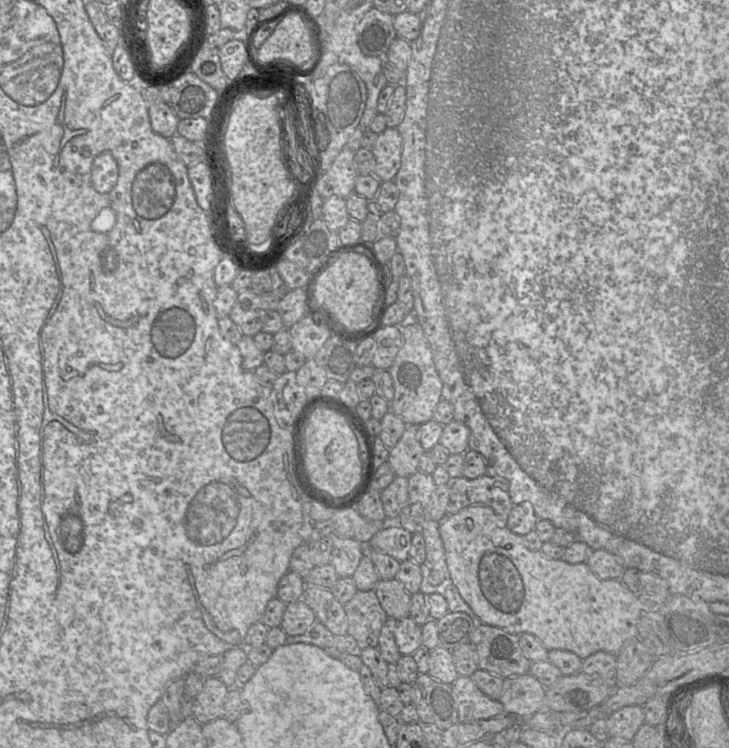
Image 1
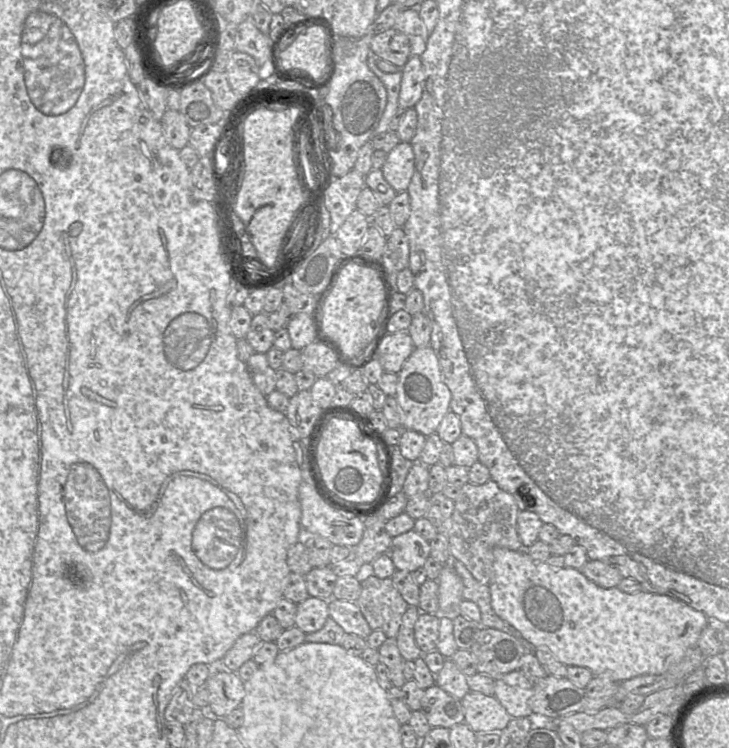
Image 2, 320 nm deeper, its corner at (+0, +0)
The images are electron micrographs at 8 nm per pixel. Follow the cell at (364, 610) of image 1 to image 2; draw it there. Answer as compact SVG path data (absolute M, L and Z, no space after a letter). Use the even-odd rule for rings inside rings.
M367 570L360 576L361 593L357 604L372 630L381 630L388 639L395 639L403 615L409 605L404 600L391 578L379 578Z

